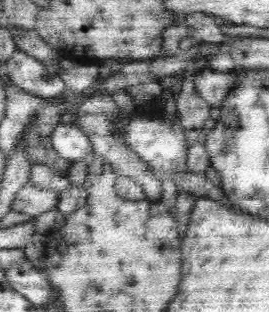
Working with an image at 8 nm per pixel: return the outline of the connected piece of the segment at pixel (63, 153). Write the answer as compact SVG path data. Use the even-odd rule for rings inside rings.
M60 123L50 135L50 140L56 155L71 163L93 155L91 138L77 125Z

